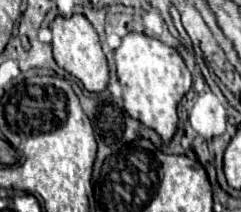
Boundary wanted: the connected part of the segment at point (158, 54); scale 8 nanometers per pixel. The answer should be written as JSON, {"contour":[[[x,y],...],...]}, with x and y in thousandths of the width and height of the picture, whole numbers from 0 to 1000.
{"contour":[[[539,151],[506,179],[498,226],[481,226],[473,283],[515,425],[515,519],[598,594],[647,613],[680,670],[705,670],[739,585],[730,500],[797,406],[797,358],[739,236],[647,179]]]}

